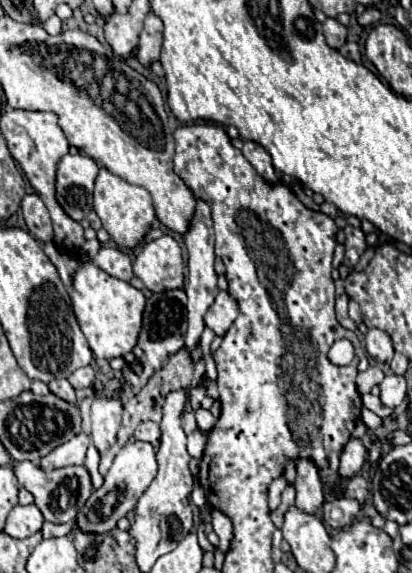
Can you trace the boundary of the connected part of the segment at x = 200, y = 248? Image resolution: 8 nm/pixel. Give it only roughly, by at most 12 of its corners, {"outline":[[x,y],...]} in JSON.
{"outline":[[203,200],[183,236],[189,250],[189,326],[193,352],[219,294],[213,220]]}

